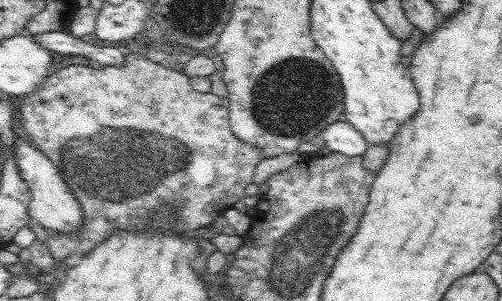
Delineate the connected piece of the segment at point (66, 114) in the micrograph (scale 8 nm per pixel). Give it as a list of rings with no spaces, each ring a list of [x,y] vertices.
[[[132,52],[127,55],[126,63],[122,67],[108,65],[95,68],[75,64],[63,68],[58,66],[53,68],[49,75],[43,79],[43,82],[39,83],[37,89],[25,95],[24,99],[22,99],[22,123],[24,123],[24,129],[26,129],[26,131],[22,132],[36,148],[46,154],[51,159],[51,162],[55,163],[55,166],[59,168],[64,181],[75,193],[82,210],[84,210],[84,225],[82,225],[82,229],[78,230],[78,233],[66,235],[53,231],[50,238],[45,241],[55,261],[65,261],[66,257],[72,254],[78,254],[81,257],[88,255],[101,242],[108,240],[108,237],[113,235],[114,230],[154,229],[154,219],[156,219],[156,215],[158,215],[162,207],[169,207],[171,215],[175,215],[175,221],[171,224],[169,230],[176,230],[177,234],[186,232],[191,234],[193,230],[211,226],[213,221],[216,221],[216,218],[222,215],[223,212],[233,208],[234,203],[244,200],[246,198],[246,187],[252,184],[254,169],[265,157],[264,152],[258,146],[252,146],[252,144],[242,142],[236,138],[236,134],[231,130],[231,125],[229,124],[228,109],[230,109],[228,96],[220,97],[211,91],[200,93],[191,86],[189,77],[182,71],[156,64],[148,60],[148,58],[144,58],[138,52]]]

